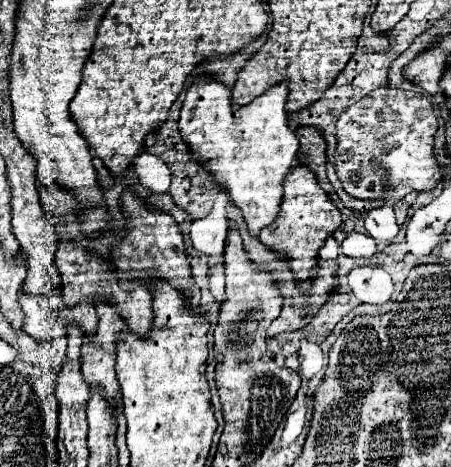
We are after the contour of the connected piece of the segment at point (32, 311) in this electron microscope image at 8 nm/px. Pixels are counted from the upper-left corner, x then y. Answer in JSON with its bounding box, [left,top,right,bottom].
[20,289,66,339]

